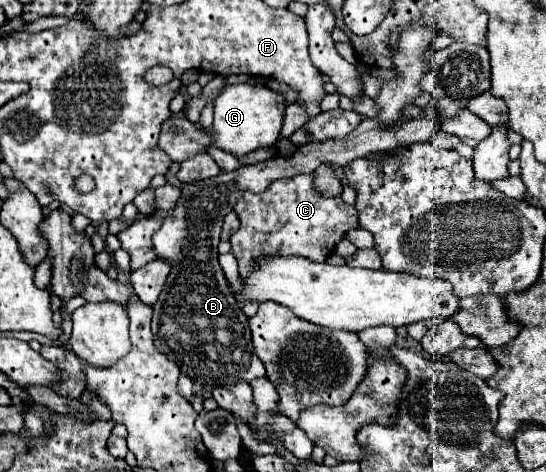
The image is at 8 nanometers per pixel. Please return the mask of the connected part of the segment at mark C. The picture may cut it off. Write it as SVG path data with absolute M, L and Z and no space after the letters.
M296 174L292 178L286 178L284 184L270 184L264 192L254 194L250 190L244 192L244 196L236 202L234 212L240 218L240 228L232 234L232 254L238 260L240 278L246 280L252 274L252 268L256 268L256 262L264 256L302 256L314 262L326 262L326 258L332 254L334 246L346 236L348 230L358 228L358 212L354 206L346 204L340 196L322 196L314 188L316 174Z

